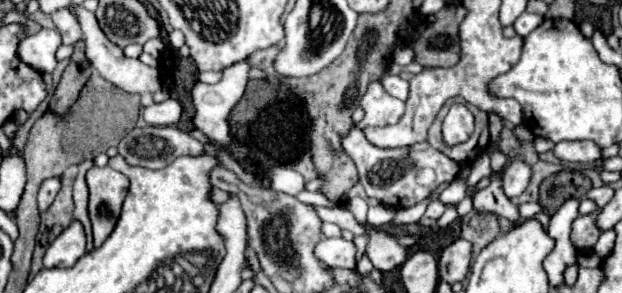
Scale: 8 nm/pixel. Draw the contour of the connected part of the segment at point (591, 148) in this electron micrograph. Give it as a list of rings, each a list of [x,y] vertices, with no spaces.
[[[560,142],[554,146],[554,154],[566,162],[596,162],[600,160],[600,148],[592,142]]]

